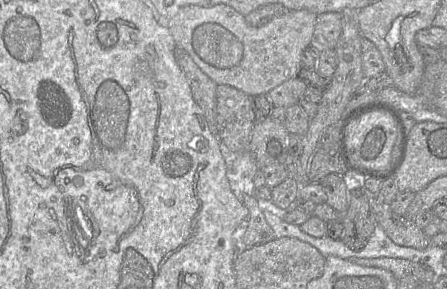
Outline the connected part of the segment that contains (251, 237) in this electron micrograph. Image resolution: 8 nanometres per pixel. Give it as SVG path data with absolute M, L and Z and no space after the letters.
M235 191L234 194L248 210L247 218L241 222L237 234L237 249L250 248L275 239L254 195L246 194L245 191Z

